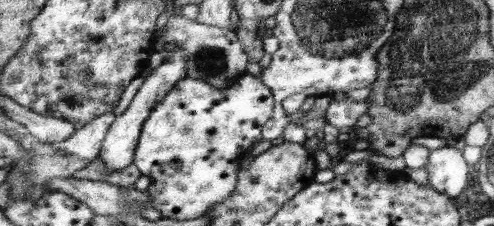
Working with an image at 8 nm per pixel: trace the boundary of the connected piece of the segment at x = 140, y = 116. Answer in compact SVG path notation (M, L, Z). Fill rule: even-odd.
M180 47L170 51L171 55L165 62L155 70L150 70L149 76L139 87L137 93L133 97L128 108L116 118L116 121L109 127L107 137L101 146L100 159L104 161L108 171L120 171L125 169L128 165L133 164L134 153L138 144L138 139L142 130L143 122L148 118L149 113L152 112L153 107L165 97L165 94L176 86L179 80L186 76L186 59L184 58L184 49Z

